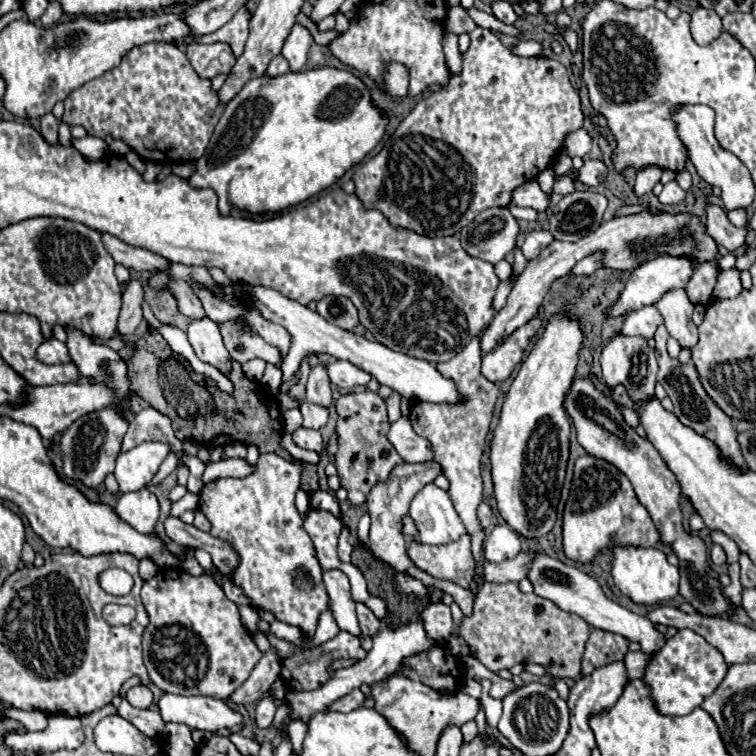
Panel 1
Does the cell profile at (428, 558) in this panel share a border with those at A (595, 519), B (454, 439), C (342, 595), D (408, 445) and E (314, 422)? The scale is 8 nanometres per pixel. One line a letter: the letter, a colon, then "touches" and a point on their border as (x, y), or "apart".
A: apart
B: touches (471, 549)
C: apart
D: apart
E: apart

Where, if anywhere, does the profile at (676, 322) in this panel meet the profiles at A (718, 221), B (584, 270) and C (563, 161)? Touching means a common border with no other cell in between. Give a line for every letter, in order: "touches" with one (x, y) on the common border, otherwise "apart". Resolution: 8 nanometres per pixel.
A: apart
B: apart
C: apart

